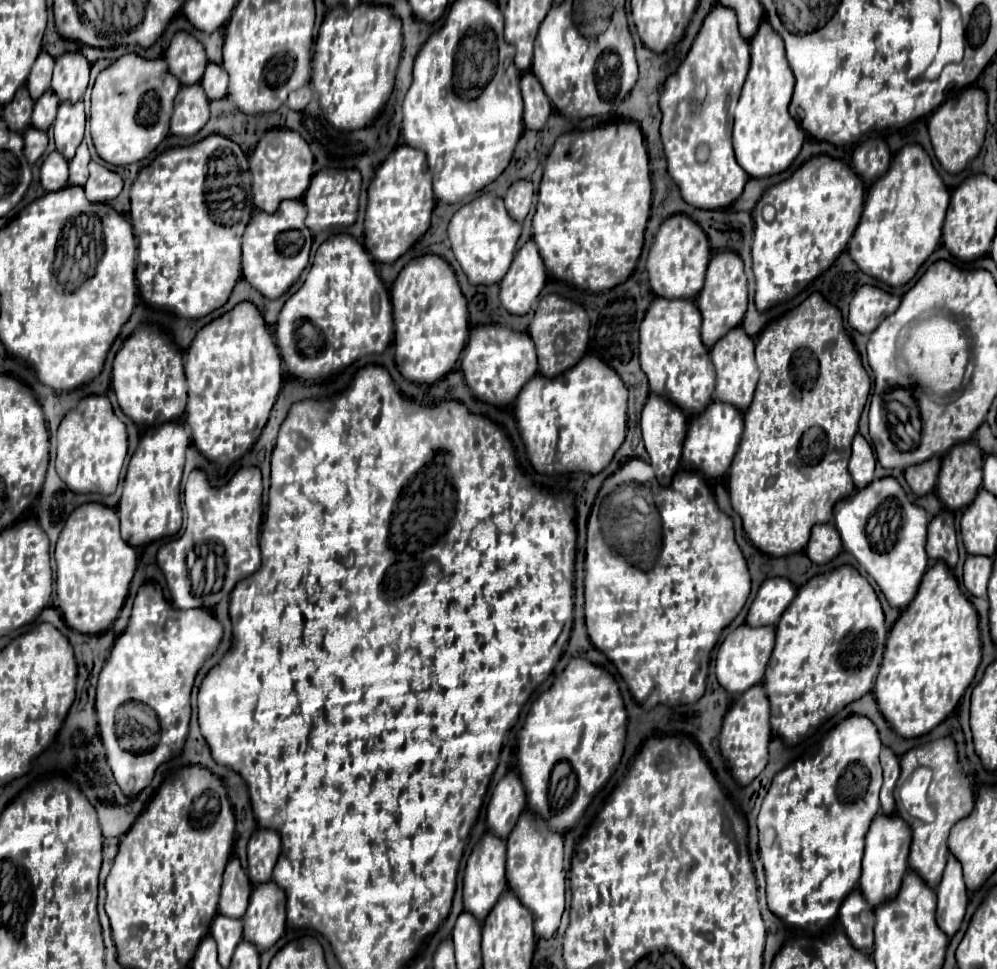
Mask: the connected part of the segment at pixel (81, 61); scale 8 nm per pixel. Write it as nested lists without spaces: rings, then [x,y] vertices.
[[[66,52],[56,58],[52,90],[62,102],[76,102],[84,96],[84,90],[88,86],[88,74],[90,62],[86,60],[86,56],[80,52]]]

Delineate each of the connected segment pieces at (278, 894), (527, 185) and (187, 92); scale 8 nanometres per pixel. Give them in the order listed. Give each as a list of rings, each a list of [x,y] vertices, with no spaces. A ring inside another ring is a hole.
[[[272,880],[256,884],[242,922],[244,940],[256,944],[260,952],[268,950],[286,928],[286,892]]]
[[[522,178],[522,180],[516,180],[516,182],[508,188],[508,192],[506,192],[506,196],[504,196],[504,204],[506,204],[510,216],[516,218],[518,222],[522,222],[524,216],[528,214],[528,210],[530,210],[532,192],[534,192],[534,190],[532,190],[532,182]]]
[[[200,84],[182,86],[174,98],[174,112],[170,118],[170,132],[176,136],[194,136],[208,120],[208,96]]]

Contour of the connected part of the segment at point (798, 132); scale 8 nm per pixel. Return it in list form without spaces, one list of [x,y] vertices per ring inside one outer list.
[[[764,20],[750,40],[750,72],[744,82],[734,112],[734,150],[738,164],[754,178],[784,172],[798,156],[806,132],[792,120],[788,104],[792,98],[794,76],[784,60],[784,42],[778,32]]]

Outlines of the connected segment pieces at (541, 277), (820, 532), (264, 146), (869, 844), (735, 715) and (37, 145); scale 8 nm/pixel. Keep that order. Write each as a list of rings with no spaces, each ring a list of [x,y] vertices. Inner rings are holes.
[[[528,240],[514,256],[510,270],[506,272],[506,276],[500,282],[500,300],[504,304],[504,308],[512,314],[526,314],[532,306],[532,302],[536,300],[536,296],[540,294],[542,286],[546,282],[546,268],[544,262],[540,260],[538,248],[534,244],[534,240]]]
[[[816,524],[810,532],[810,540],[806,546],[806,554],[816,564],[830,562],[842,548],[840,534],[836,532],[834,524]]]
[[[274,128],[264,132],[254,152],[250,154],[252,172],[252,198],[254,204],[264,212],[274,212],[284,198],[302,198],[310,178],[314,174],[314,156],[308,142],[296,130]]]
[[[878,814],[868,832],[866,832],[866,848],[862,858],[862,876],[860,876],[860,892],[864,892],[864,898],[872,908],[882,904],[888,898],[894,898],[900,890],[902,876],[908,870],[908,852],[912,842],[912,830],[910,826],[900,818],[900,814]]]
[[[762,684],[748,688],[748,692],[740,694],[730,710],[724,716],[722,732],[720,732],[720,752],[728,760],[732,774],[738,784],[750,784],[768,764],[768,742],[772,738],[770,728],[770,702]]]
[[[34,126],[24,130],[24,154],[30,164],[34,164],[48,146],[48,134],[44,130],[38,130]]]

